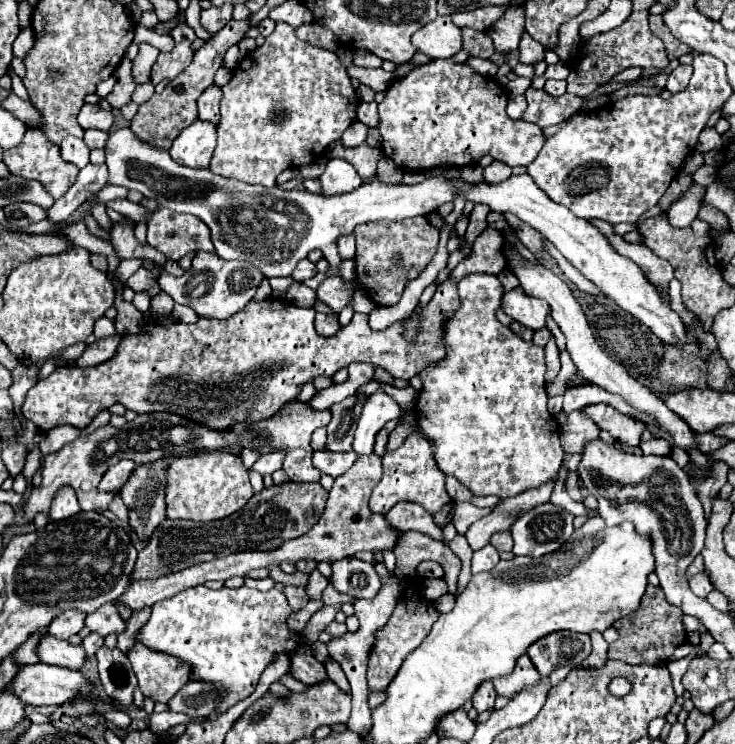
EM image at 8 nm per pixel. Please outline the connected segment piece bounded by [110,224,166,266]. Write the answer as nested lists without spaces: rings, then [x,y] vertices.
[[[114,224],[112,234],[110,234],[110,244],[114,246],[114,252],[120,260],[128,260],[128,258],[134,258],[134,256],[156,256],[158,264],[164,266],[164,262],[166,262],[164,254],[160,254],[152,246],[138,244],[138,240],[134,238],[134,230],[130,226]]]

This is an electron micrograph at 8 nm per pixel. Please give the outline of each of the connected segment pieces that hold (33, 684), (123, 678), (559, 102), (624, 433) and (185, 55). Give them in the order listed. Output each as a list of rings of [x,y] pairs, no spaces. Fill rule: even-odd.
[[[38,662],[22,666],[6,688],[12,688],[24,704],[60,706],[74,698],[86,698],[90,684],[78,670]]]
[[[102,646],[96,652],[98,658],[98,672],[106,694],[124,706],[132,704],[132,692],[136,688],[136,676],[132,672],[130,660],[120,648],[106,648]]]
[[[528,88],[524,92],[526,100],[528,100],[528,108],[524,112],[524,120],[526,122],[534,122],[540,128],[548,128],[554,124],[564,122],[566,118],[570,118],[576,110],[584,110],[584,102],[580,96],[576,94],[564,94],[564,96],[550,96],[544,90],[536,90],[536,88]]]
[[[590,404],[582,408],[582,412],[592,418],[602,430],[610,432],[618,442],[628,444],[628,446],[638,446],[640,444],[640,434],[644,432],[644,424],[620,414],[612,406],[606,404]]]
[[[180,24],[170,32],[170,36],[176,40],[176,46],[172,52],[160,54],[158,60],[154,62],[152,76],[150,76],[152,84],[160,84],[162,80],[176,78],[192,62],[192,56],[194,56],[192,42],[196,38],[194,30],[188,24]]]

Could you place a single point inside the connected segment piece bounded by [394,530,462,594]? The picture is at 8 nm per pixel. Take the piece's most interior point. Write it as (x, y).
(412, 547)

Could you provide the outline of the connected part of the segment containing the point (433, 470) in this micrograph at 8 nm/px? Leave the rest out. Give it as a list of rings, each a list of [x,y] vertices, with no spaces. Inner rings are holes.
[[[410,434],[396,452],[384,454],[382,468],[382,480],[374,486],[370,496],[370,510],[376,514],[386,514],[396,502],[416,502],[430,516],[434,516],[438,510],[442,510],[442,506],[450,504],[450,496],[446,494],[446,474],[438,470],[430,452],[430,444],[422,436]]]

